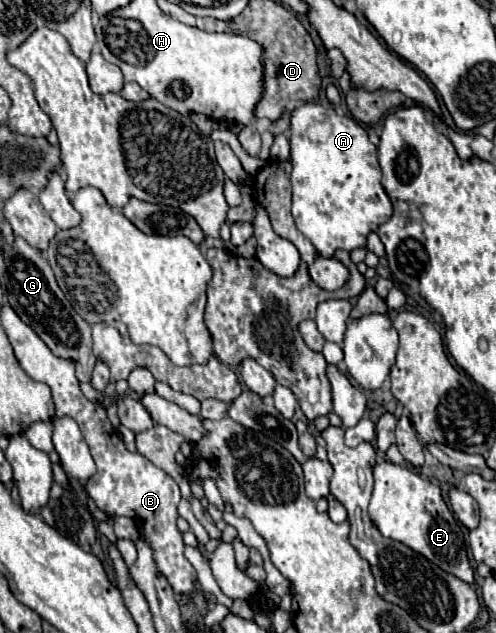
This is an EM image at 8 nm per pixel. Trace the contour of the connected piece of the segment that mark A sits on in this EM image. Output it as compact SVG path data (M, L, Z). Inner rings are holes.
M301 104L301 106L295 108L293 114L291 114L291 164L293 164L293 172L291 172L291 186L293 186L293 218L295 218L295 224L297 224L297 230L299 230L305 238L309 238L311 244L313 244L313 246L317 248L317 252L319 252L319 258L313 262L311 276L313 276L313 280L315 280L321 288L325 288L325 290L339 290L341 284L345 284L345 280L349 278L349 272L347 272L347 268L345 268L339 260L333 258L335 250L347 250L347 252L351 252L351 250L355 250L355 248L367 246L367 236L369 236L371 232L375 232L375 230L379 228L379 224L387 222L387 220L391 218L391 214L393 214L391 200L389 200L389 196L385 194L385 190L381 188L381 168L379 168L379 162L377 162L377 148L369 142L367 132L365 132L353 118L339 116L339 114L333 110L333 106L325 108L325 106L321 106L321 104ZM311 126L317 126L315 132L307 132Z

